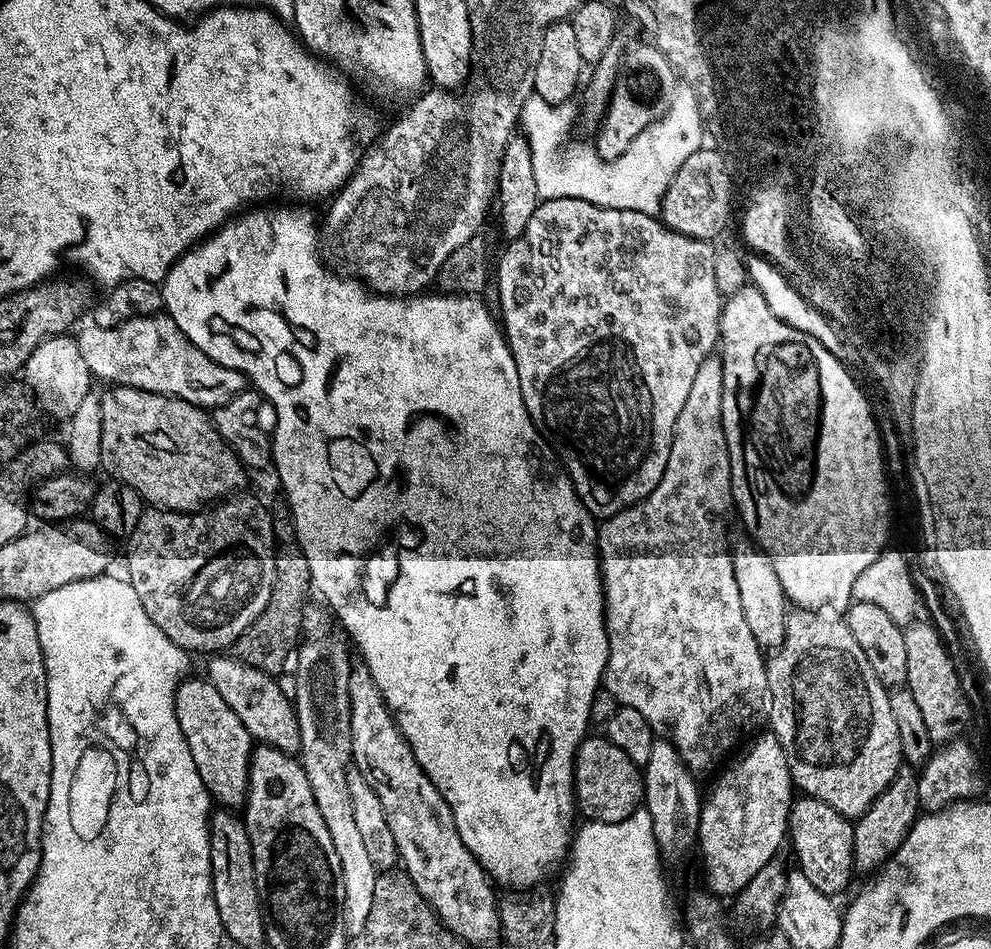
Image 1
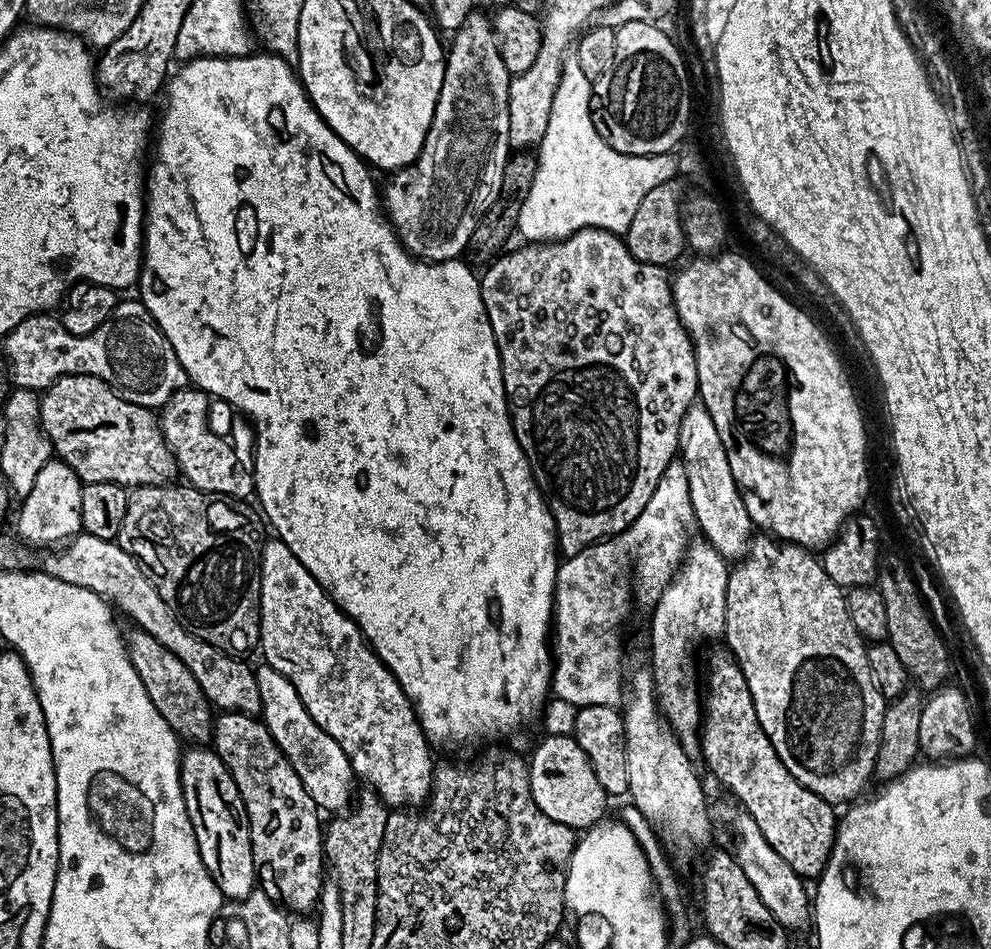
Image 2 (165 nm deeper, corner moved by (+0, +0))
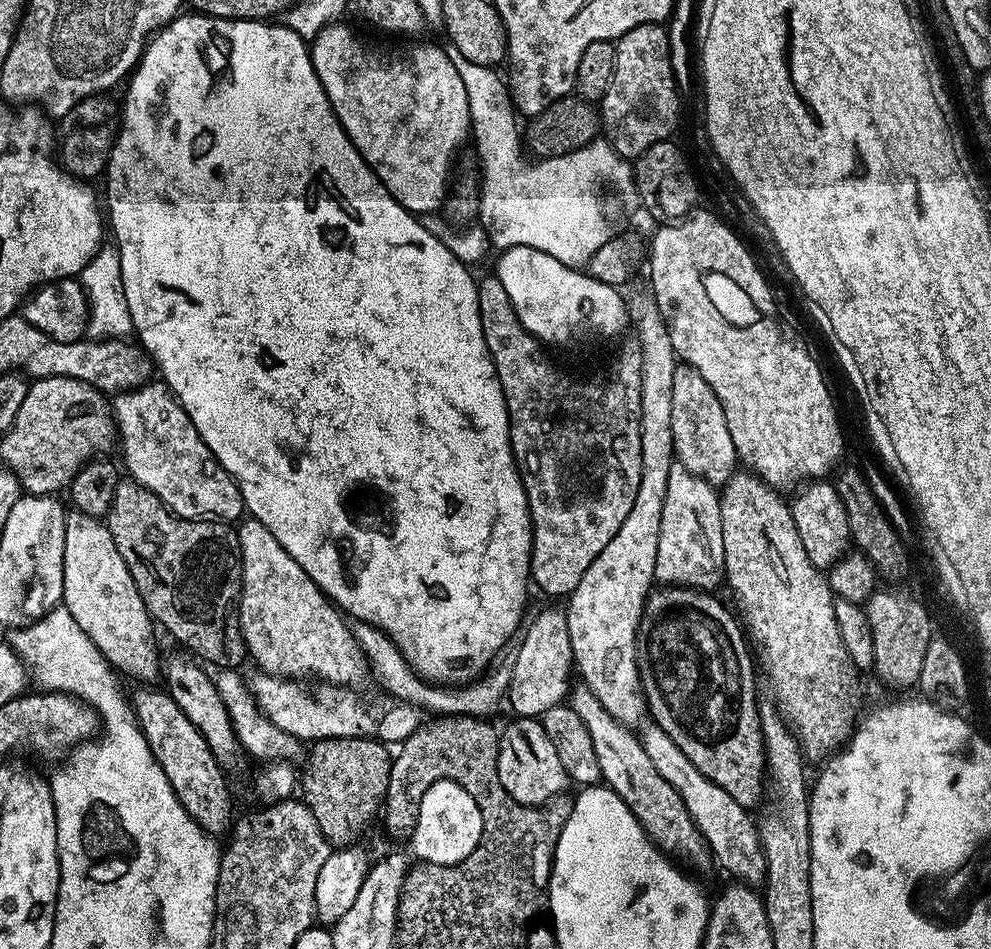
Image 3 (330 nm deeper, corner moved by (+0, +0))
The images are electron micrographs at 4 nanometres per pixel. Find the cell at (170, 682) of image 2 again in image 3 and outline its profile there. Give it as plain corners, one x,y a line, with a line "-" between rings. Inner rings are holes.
75,510
66,515
66,550
64,551
64,599
62,606
74,614
74,622
86,630
86,638
98,646
104,659
112,665
117,673
129,676
136,682
156,682
162,676
162,652
156,649
156,636
152,633
154,621
146,610
142,598
138,594
138,586
134,586
134,578
122,562
122,554
118,554
118,546
114,546
114,538
110,534
107,523
99,516
82,514

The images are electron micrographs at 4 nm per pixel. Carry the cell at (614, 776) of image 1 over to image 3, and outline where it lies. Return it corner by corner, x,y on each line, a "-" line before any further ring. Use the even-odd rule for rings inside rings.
531,716
512,718
512,721
505,726
504,732
499,733
500,745
498,746
498,758
496,769
498,778
519,804
547,804
554,797
569,787
570,781
562,762
558,758
558,750
554,750
554,742
546,738
546,730
539,719

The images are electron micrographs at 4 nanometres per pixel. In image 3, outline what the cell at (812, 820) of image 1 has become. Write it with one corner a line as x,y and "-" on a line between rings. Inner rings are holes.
660,586
649,592
636,635
636,665
651,719
670,734
674,746
678,746
710,782
722,786
738,806
752,810
761,803
766,792
764,735
760,729
756,672
752,669
754,656
741,621
735,615
732,617
727,606
712,595
716,594
675,586

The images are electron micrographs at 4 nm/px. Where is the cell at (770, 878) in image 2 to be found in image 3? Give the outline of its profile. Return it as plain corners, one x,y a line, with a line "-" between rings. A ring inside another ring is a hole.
655,722
645,723
638,735
646,754
650,754
650,762
654,762
654,770
658,770
658,774
662,774
662,778
666,778
666,782
670,782
678,794
682,794
682,802
686,802
690,818
694,818
698,830
708,841
708,851
712,853
715,863
720,863
732,875
729,877
737,881
749,886
763,885
766,858
760,849
760,834
753,813
738,806
738,802
734,802
734,798
730,798
722,786
710,782
710,778
706,778
702,770
698,770
698,766
694,766
694,762
690,762
690,758
686,758
678,746
674,746
670,734
666,734
666,730
659,728

